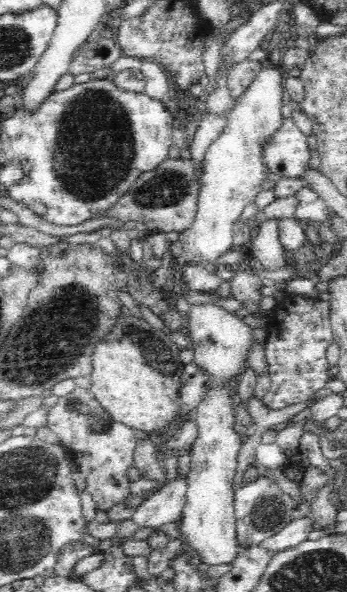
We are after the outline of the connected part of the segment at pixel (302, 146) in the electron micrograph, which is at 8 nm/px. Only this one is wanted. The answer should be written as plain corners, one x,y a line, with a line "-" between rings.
285,119
282,126
269,138
270,140
261,144
262,162
267,170
281,177
299,177
311,157
307,136
298,129
292,119

